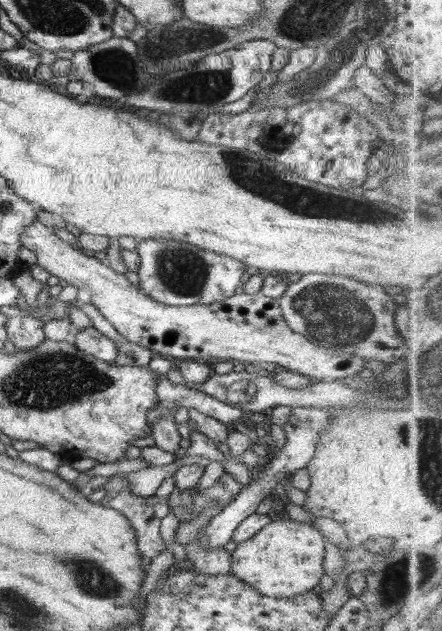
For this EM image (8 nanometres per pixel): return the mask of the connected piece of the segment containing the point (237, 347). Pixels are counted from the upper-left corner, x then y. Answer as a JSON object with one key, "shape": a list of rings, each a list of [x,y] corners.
{"shape":[[[38,220],[25,225],[21,233],[23,247],[36,254],[37,263],[52,277],[88,291],[90,303],[128,342],[146,347],[156,355],[208,363],[226,359],[242,362],[242,366],[250,363],[257,368],[260,363],[274,363],[318,382],[354,377],[364,369],[366,361],[362,357],[316,345],[292,330],[282,315],[279,300],[265,296],[261,291],[236,293],[211,304],[166,305],[148,297],[124,274],[115,272],[90,252],[70,247],[50,230]]]}

